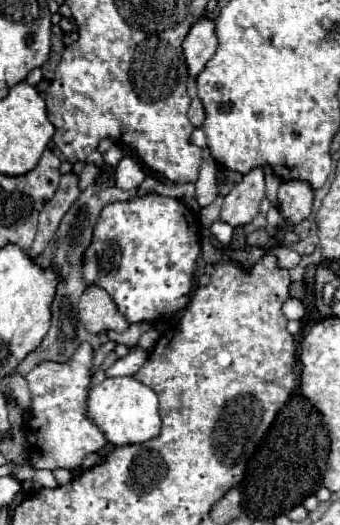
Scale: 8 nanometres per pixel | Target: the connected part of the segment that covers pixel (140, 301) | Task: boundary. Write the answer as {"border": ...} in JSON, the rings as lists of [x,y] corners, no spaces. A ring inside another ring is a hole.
{"border":[[[147,194],[127,202],[115,202],[101,210],[97,226],[93,230],[93,242],[85,252],[85,280],[89,284],[99,284],[109,292],[117,310],[129,322],[157,322],[179,310],[189,302],[191,280],[195,272],[195,262],[201,252],[197,218],[179,200],[163,198],[159,194]]]}

